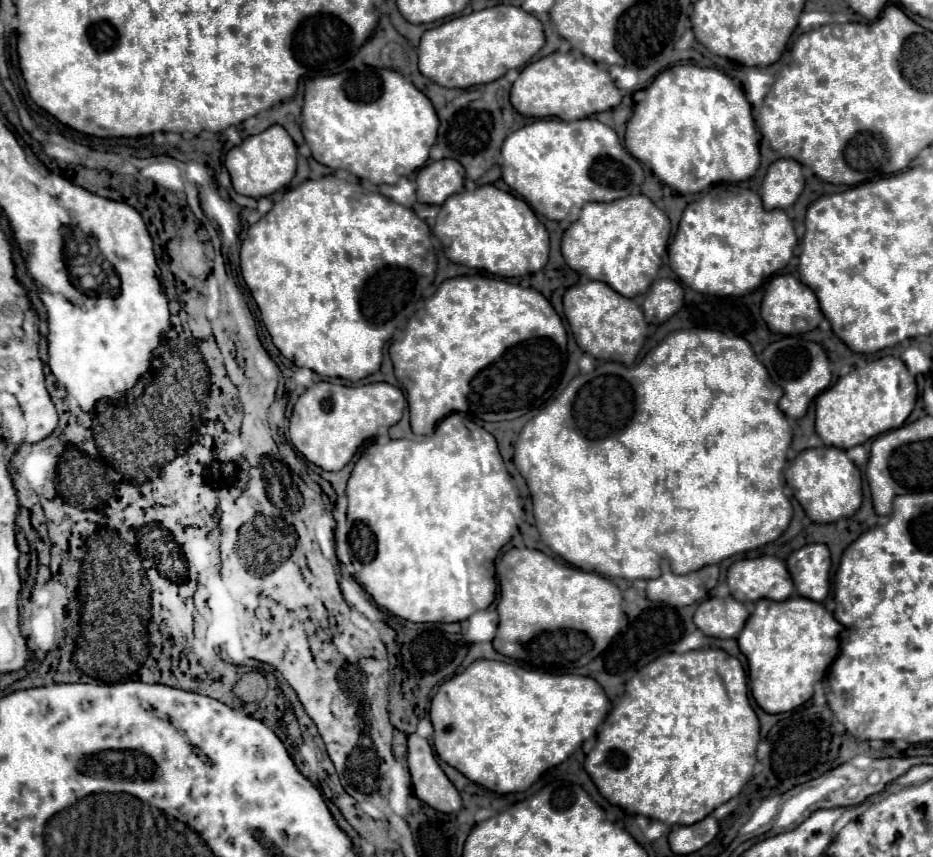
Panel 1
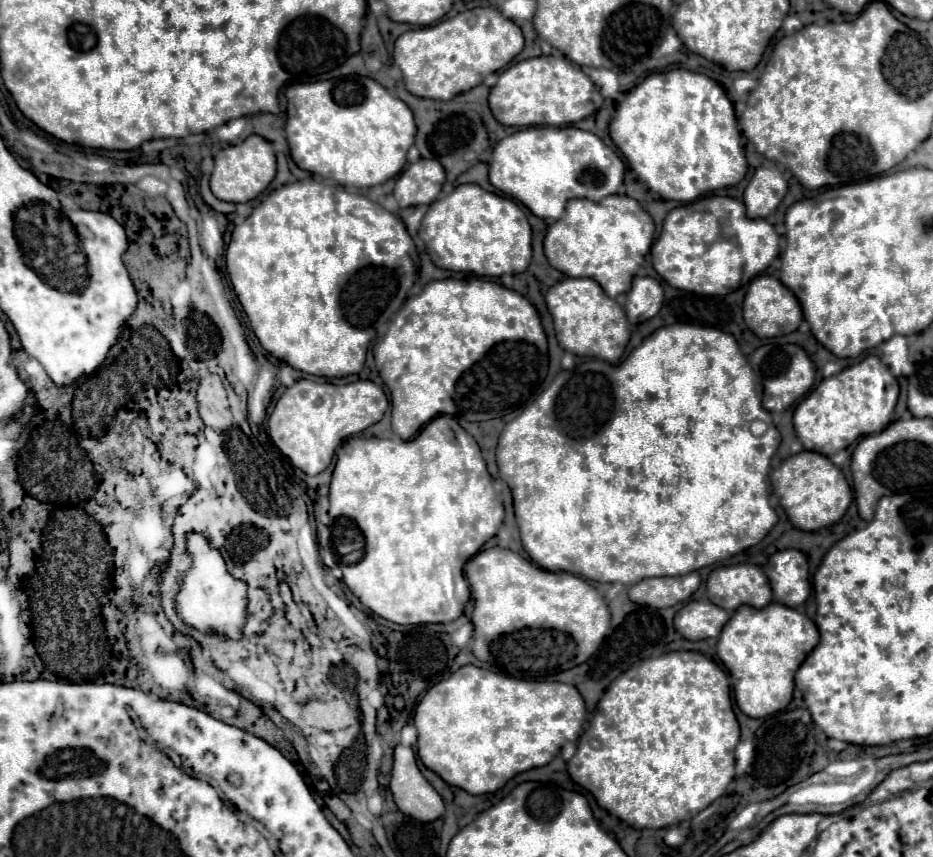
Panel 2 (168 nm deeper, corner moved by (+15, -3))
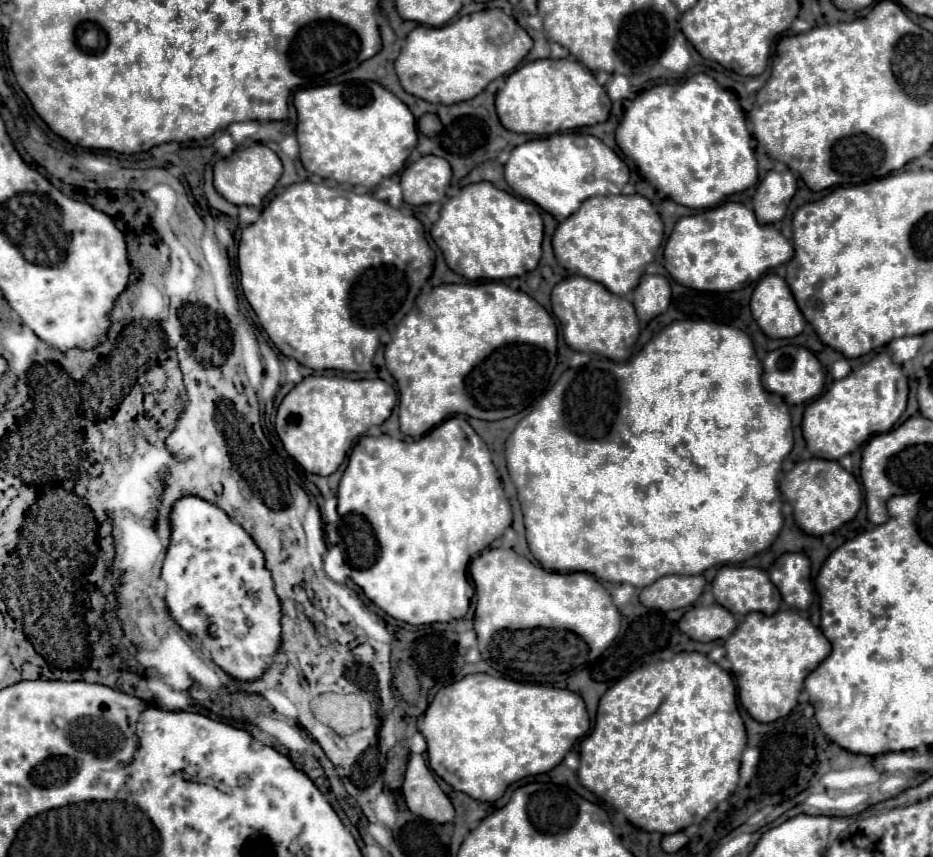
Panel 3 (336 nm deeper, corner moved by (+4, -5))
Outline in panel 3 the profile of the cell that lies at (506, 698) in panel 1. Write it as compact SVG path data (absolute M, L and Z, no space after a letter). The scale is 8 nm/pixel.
M473 673L435 695L421 733L427 739L429 765L439 777L473 799L497 801L511 783L559 765L589 727L579 693Z

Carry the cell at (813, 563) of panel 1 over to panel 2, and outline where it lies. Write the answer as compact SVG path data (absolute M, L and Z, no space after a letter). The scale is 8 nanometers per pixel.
M784 549L774 553L768 559L764 573L768 575L776 603L784 603L786 607L800 607L808 599L808 561L802 551Z

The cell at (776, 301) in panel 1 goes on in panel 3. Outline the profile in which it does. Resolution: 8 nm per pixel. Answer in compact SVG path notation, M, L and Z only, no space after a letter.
M765 275L753 291L751 313L761 331L771 339L797 337L805 327L805 317L799 311L785 279Z

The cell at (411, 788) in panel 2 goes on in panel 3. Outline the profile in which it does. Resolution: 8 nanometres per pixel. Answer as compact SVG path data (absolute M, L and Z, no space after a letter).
M411 755L409 759L405 771L403 795L409 811L427 821L449 823L455 817L455 809L449 797L437 785L433 773L429 771L421 755Z

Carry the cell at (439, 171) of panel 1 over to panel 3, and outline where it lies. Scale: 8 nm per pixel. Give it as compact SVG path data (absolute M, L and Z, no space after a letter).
M435 155L421 157L401 173L401 189L405 203L425 205L443 201L451 177L451 165L445 159Z

